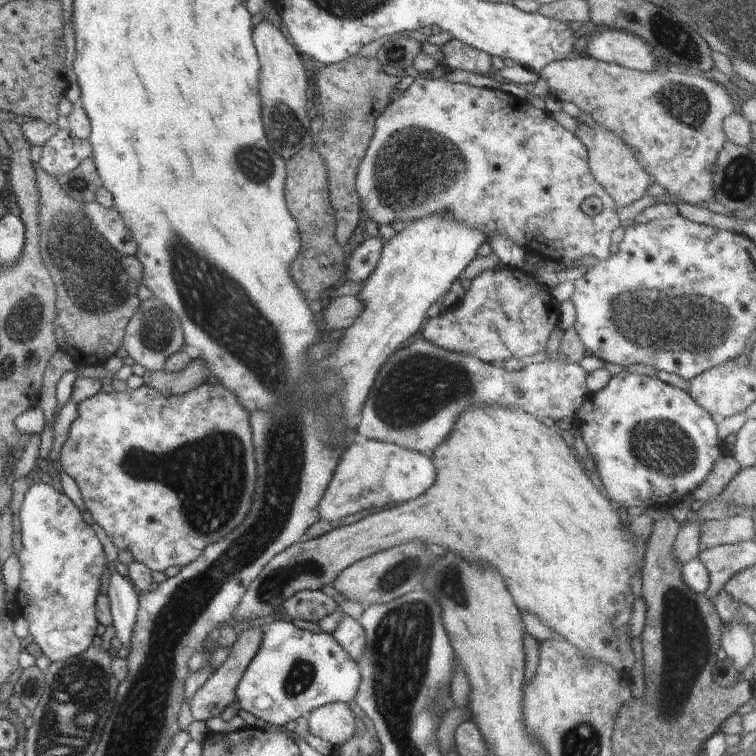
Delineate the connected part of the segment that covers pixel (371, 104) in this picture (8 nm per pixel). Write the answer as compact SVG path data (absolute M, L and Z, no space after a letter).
M356 54L338 64L322 65L319 72L313 75L317 90L316 110L322 111L322 130L314 146L326 162L330 202L336 218L336 242L342 249L363 219L356 187L360 162L369 148L377 119L391 104L390 96L398 91L400 78L389 76L382 67L376 57L364 58Z

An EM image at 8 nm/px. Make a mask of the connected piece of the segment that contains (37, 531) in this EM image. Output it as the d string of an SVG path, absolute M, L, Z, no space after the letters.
M42 481L28 488L20 509L20 524L22 578L17 597L30 636L51 662L79 657L90 648L98 628L94 602L100 576L108 564L104 548L96 532L82 520L78 508Z

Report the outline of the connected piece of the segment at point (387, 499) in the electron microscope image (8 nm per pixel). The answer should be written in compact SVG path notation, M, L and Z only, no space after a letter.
M356 436L354 440L341 457L324 496L318 502L320 520L340 521L362 510L390 506L390 502L404 503L419 498L436 482L431 455L364 436Z

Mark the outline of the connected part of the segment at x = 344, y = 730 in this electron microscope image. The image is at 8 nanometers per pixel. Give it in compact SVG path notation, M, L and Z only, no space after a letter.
M332 702L320 706L307 716L308 730L314 736L338 747L348 742L357 730L355 716L348 704Z

